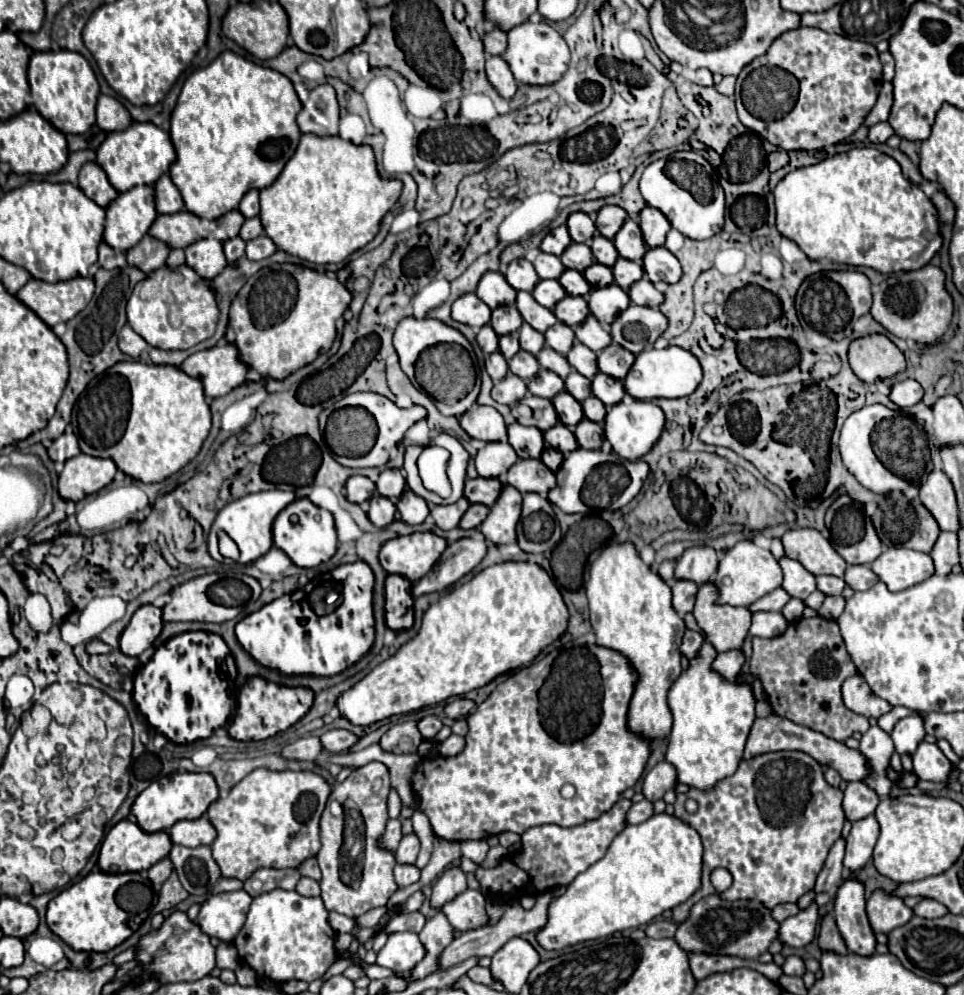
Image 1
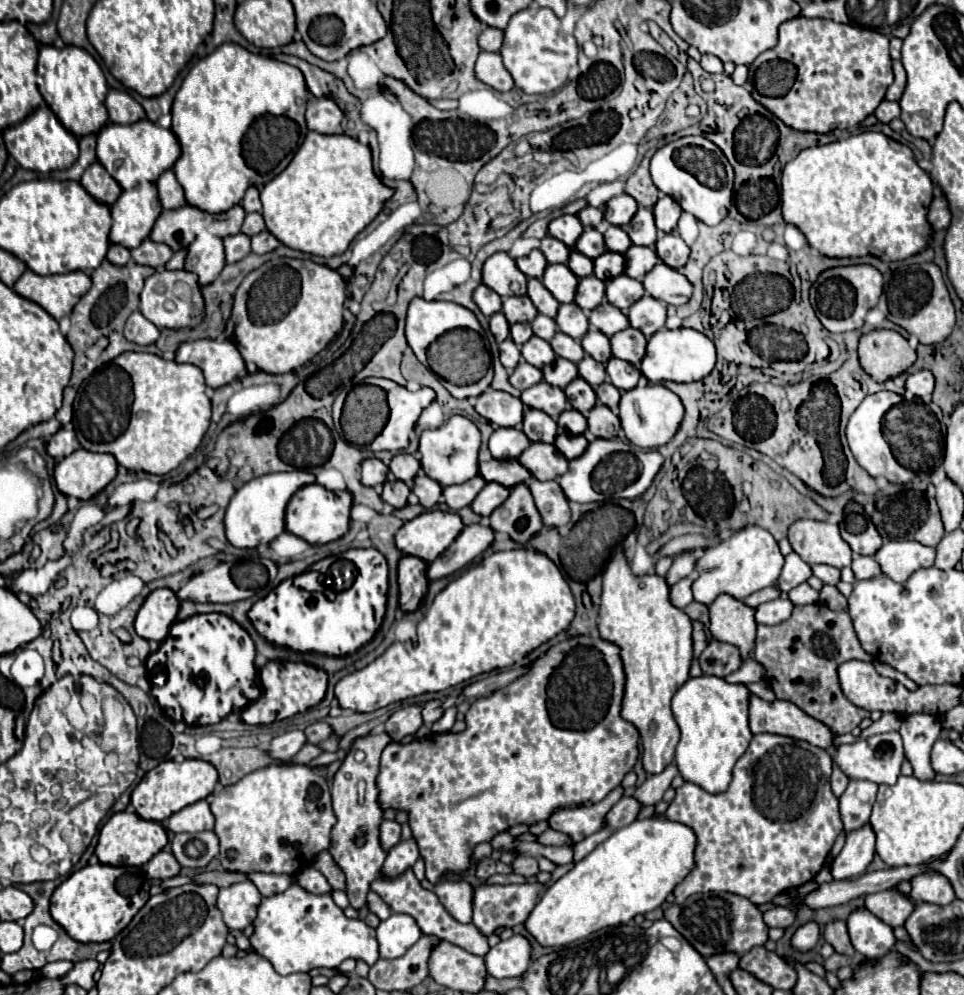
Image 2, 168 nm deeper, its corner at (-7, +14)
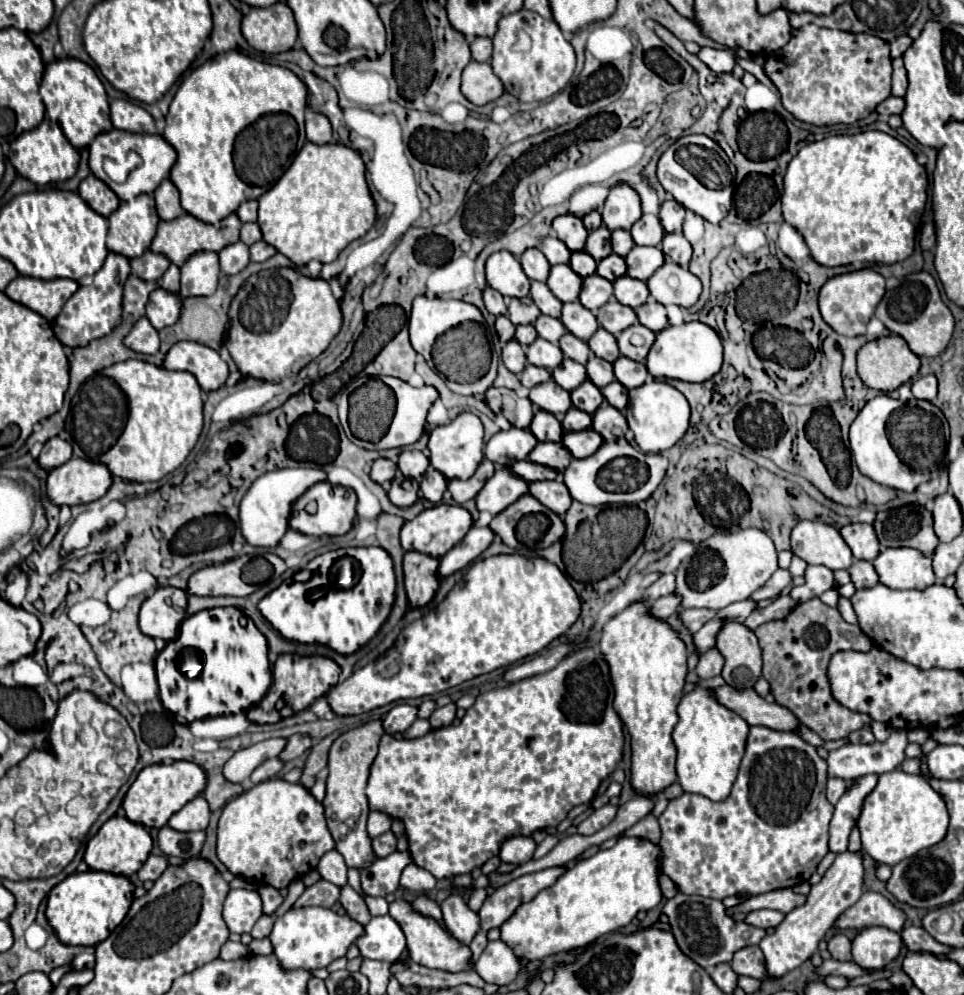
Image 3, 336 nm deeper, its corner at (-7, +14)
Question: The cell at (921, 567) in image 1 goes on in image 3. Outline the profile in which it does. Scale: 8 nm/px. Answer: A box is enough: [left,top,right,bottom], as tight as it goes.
[873,548,935,588]

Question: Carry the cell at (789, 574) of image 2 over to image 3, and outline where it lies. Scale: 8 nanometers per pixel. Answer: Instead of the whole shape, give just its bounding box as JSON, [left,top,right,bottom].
[751,568,791,600]

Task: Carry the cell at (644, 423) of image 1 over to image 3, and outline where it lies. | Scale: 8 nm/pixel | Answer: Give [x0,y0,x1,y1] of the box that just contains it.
[627,380,689,452]

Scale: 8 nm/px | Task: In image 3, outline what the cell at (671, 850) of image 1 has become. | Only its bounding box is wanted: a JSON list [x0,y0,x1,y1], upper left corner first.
[501,836,663,960]

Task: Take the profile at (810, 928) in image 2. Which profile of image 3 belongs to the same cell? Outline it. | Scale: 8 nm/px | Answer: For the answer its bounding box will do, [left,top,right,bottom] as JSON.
[761,852,863,978]

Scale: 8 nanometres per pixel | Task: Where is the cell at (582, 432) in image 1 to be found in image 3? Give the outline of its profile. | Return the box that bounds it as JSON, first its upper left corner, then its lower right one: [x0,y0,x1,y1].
[591,400,627,442]

